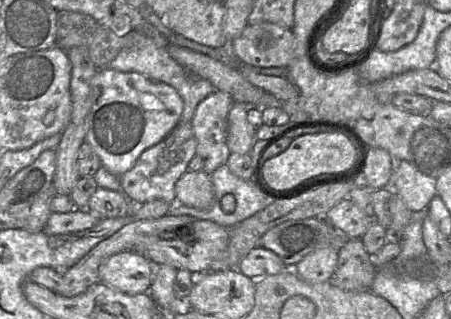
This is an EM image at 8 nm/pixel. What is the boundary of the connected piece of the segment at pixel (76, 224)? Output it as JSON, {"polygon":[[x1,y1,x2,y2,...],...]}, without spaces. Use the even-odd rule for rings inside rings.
{"polygon":[[73,209,67,213,51,212,44,231,50,235,69,234,95,226,99,220,87,209]]}

